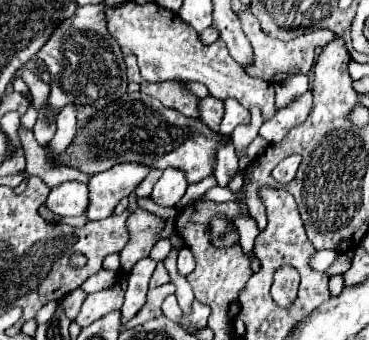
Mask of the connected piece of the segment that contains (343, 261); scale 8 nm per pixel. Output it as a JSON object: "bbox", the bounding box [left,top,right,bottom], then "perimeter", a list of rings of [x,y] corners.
{"bbox":[324,254,352,278],"perimeter":[[[340,254],[340,256],[334,260],[334,264],[332,264],[324,274],[328,274],[328,278],[332,278],[332,276],[336,276],[336,274],[344,274],[350,266],[352,266],[352,258]]]}

